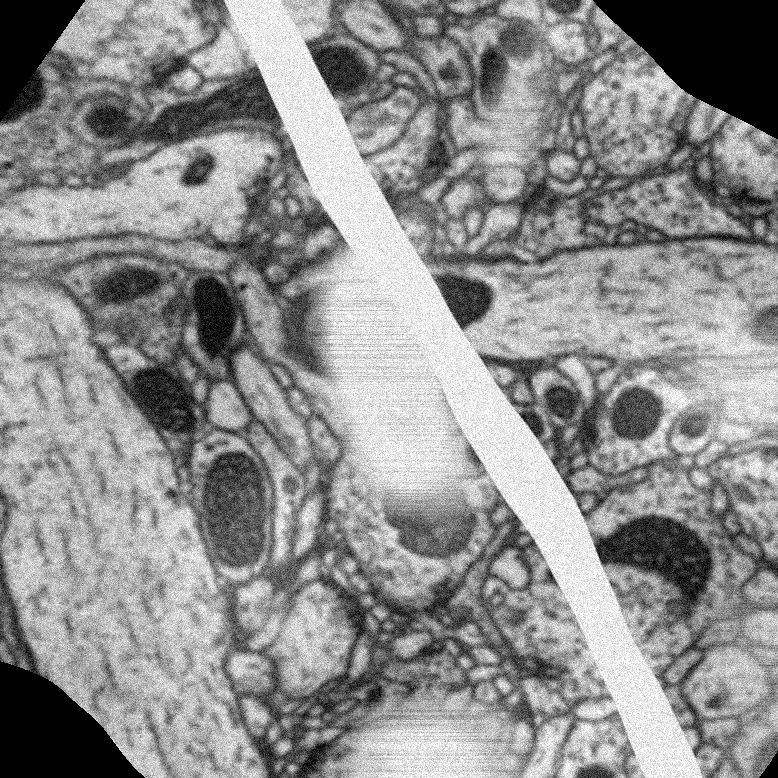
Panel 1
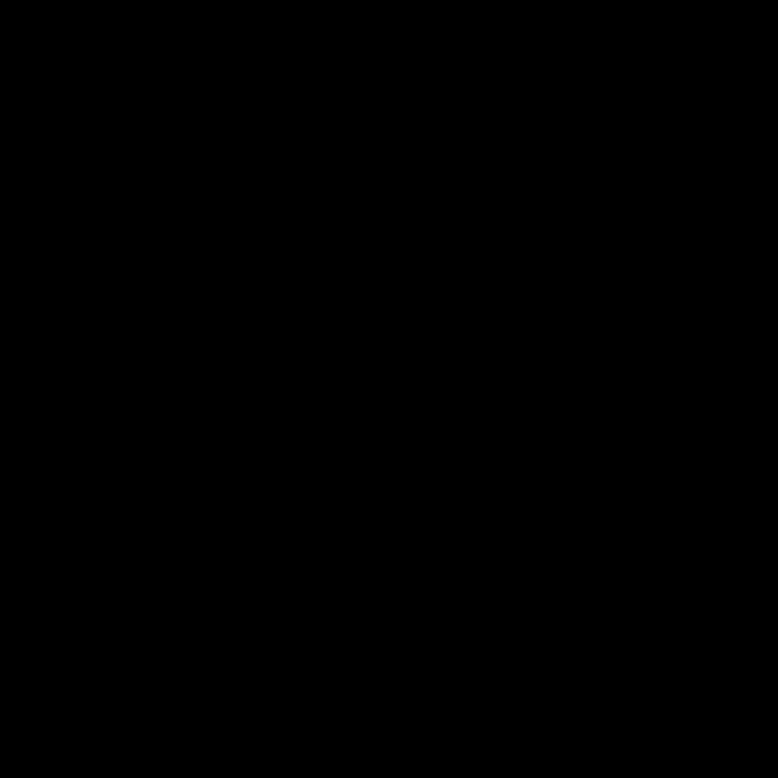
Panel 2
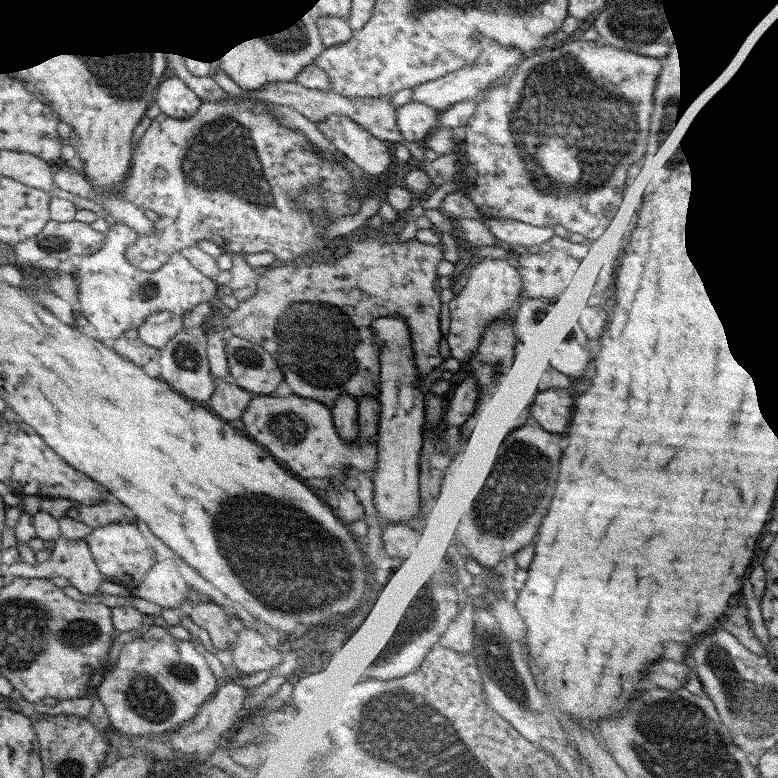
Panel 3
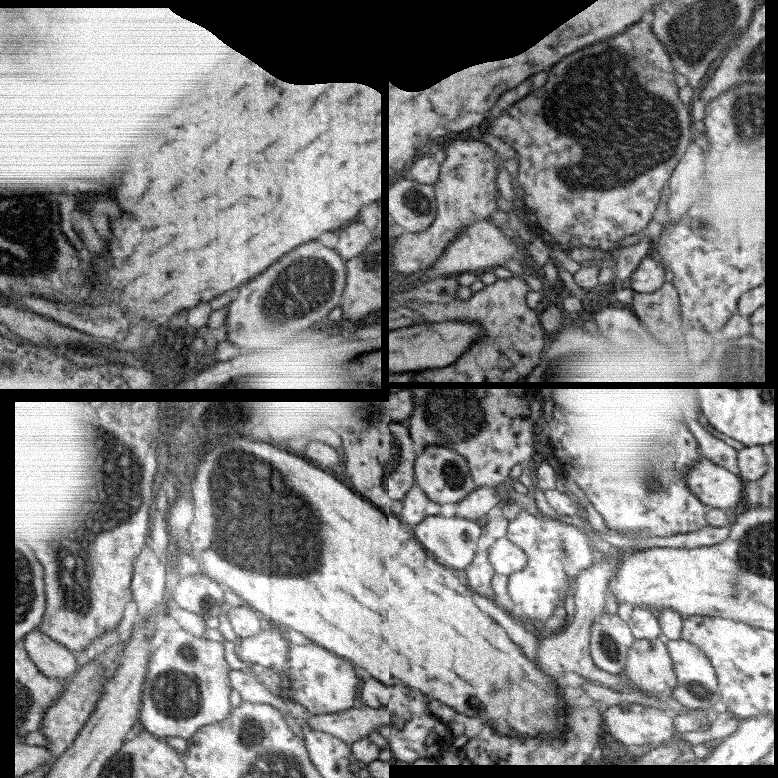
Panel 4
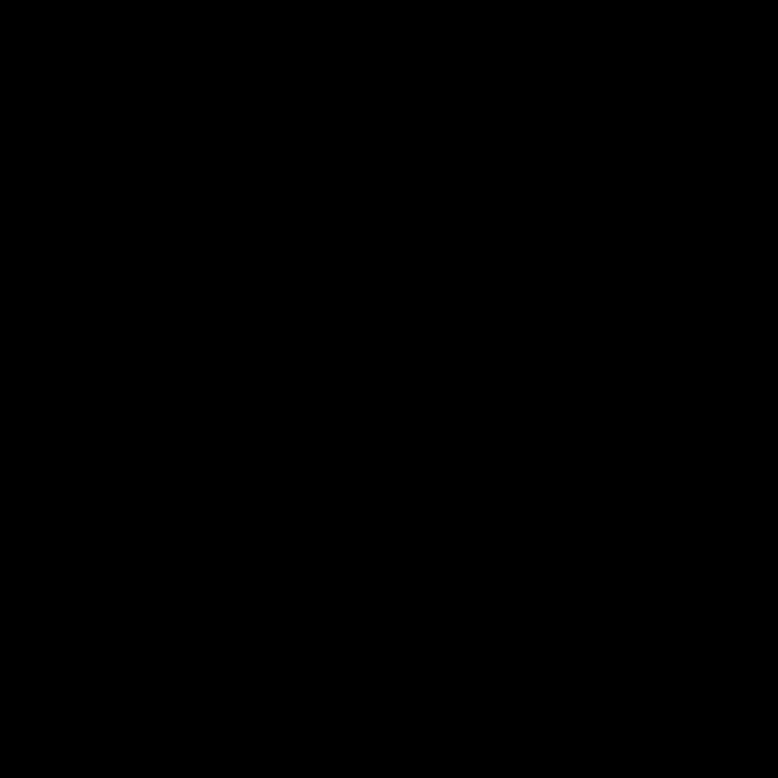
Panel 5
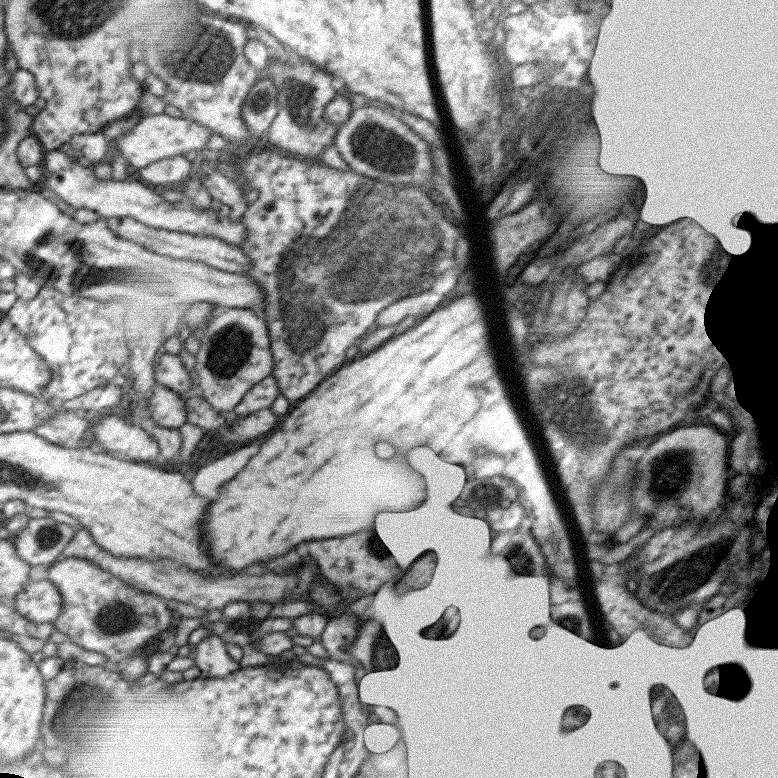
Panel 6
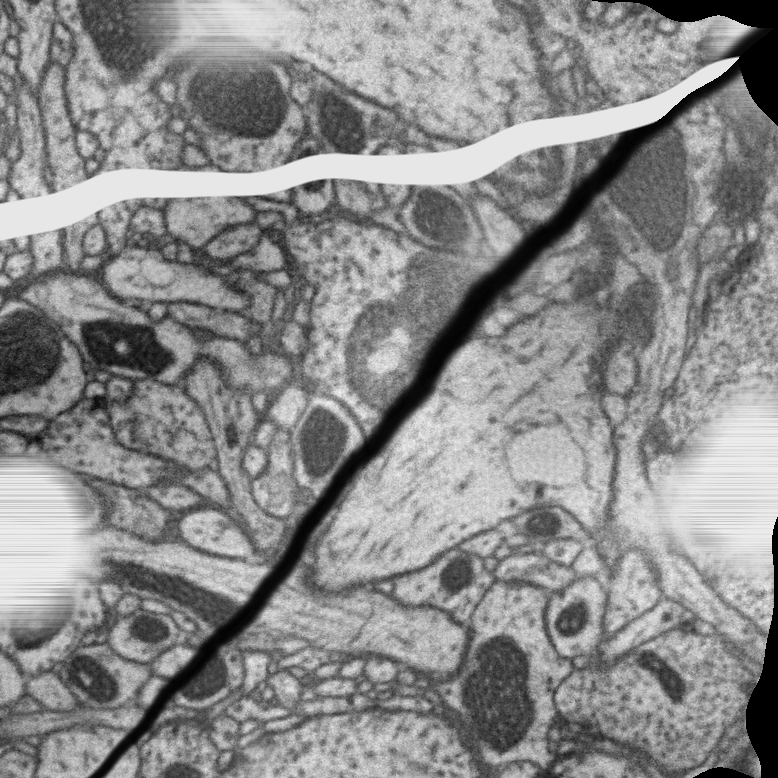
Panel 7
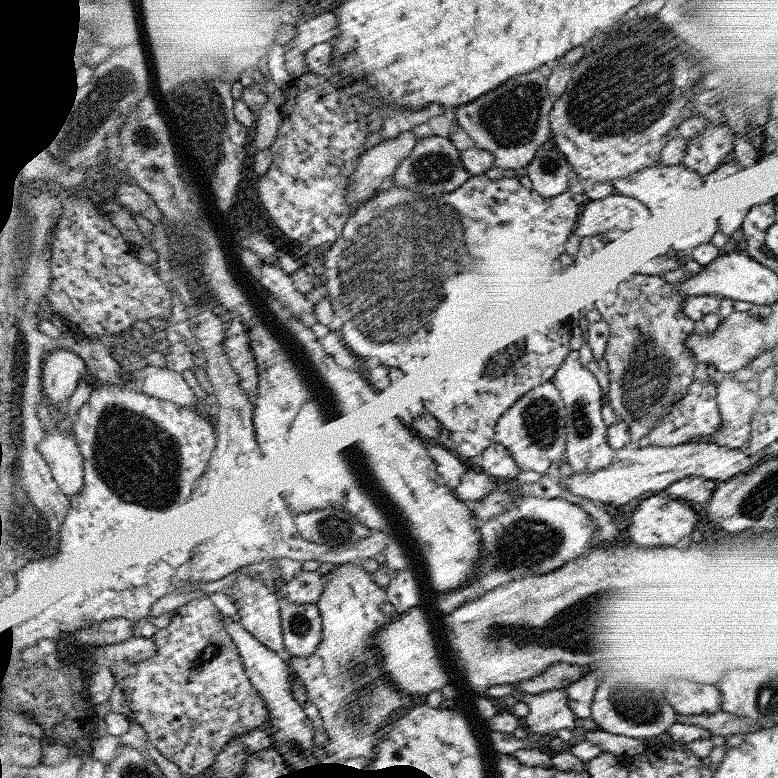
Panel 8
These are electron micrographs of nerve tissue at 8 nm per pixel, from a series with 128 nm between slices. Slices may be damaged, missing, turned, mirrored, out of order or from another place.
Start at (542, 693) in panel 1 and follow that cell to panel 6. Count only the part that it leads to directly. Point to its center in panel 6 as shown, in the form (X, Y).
(10, 174)

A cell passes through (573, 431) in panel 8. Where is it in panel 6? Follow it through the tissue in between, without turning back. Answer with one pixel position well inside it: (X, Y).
(166, 410)

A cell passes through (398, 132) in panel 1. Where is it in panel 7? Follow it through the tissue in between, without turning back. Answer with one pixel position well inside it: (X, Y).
(572, 620)

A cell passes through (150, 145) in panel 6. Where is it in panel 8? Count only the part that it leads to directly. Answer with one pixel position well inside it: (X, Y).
(674, 193)

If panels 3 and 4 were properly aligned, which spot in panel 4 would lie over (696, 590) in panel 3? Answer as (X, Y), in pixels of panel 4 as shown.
(150, 160)

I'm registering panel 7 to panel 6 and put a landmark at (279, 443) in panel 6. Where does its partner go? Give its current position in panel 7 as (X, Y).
(349, 497)

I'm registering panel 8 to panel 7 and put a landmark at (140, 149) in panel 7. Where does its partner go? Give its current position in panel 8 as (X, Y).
(706, 153)

